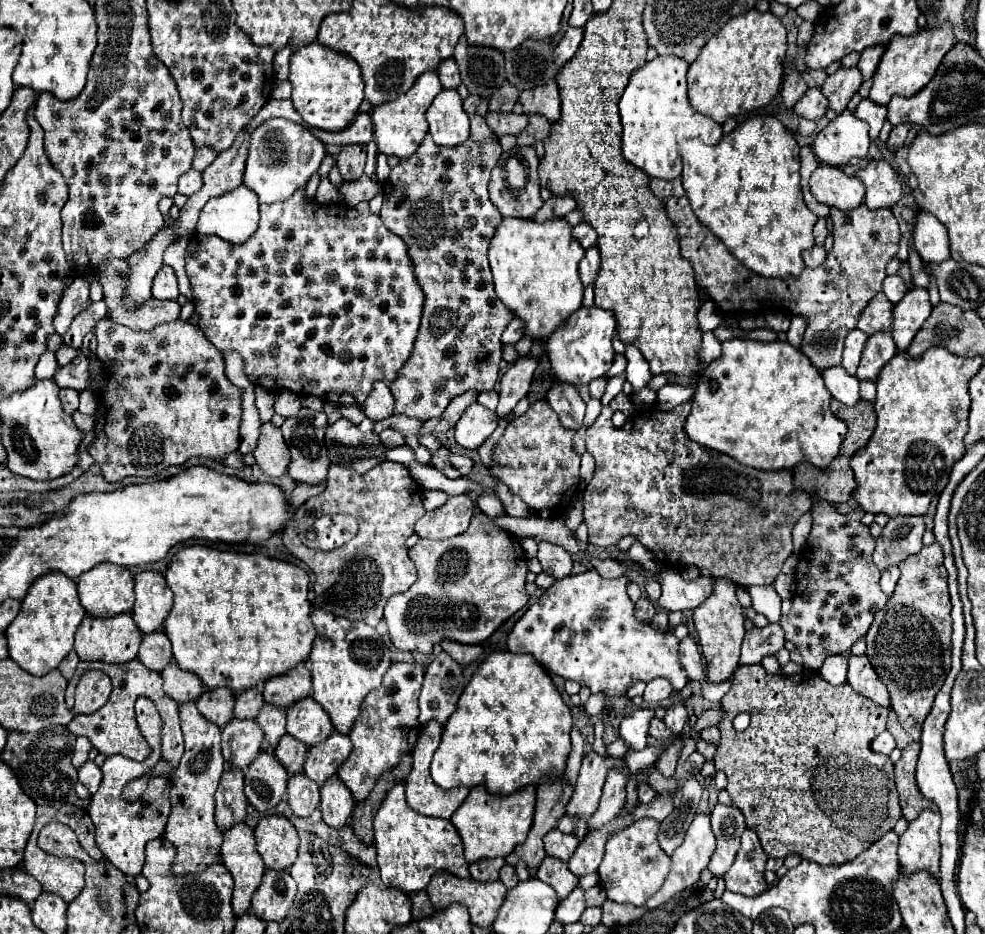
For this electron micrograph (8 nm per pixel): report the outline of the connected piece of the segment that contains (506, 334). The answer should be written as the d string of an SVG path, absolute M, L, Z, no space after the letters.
M515 317L515 319L507 325L507 329L503 331L501 341L503 341L503 345L515 345L521 337L523 337L523 323L519 323L519 319Z

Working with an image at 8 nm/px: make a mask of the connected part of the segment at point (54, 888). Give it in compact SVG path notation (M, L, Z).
M37 807L37 821L25 847L23 869L41 883L43 891L55 893L63 897L63 901L71 903L85 885L85 865L77 859L67 857L61 859L49 855L37 845L39 831L45 823L47 823L47 807Z

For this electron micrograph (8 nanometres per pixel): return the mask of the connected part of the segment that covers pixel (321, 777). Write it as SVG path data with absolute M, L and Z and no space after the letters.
M333 733L327 741L319 743L317 747L311 747L305 761L305 775L315 781L319 787L337 773L341 763L351 753L351 739L349 735Z

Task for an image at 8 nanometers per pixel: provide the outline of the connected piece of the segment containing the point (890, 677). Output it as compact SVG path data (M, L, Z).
M939 543L909 555L899 563L899 569L901 577L891 599L881 611L877 611L869 631L865 633L865 655L879 679L887 685L891 707L897 713L901 727L919 741L921 725L951 667L951 603Z

